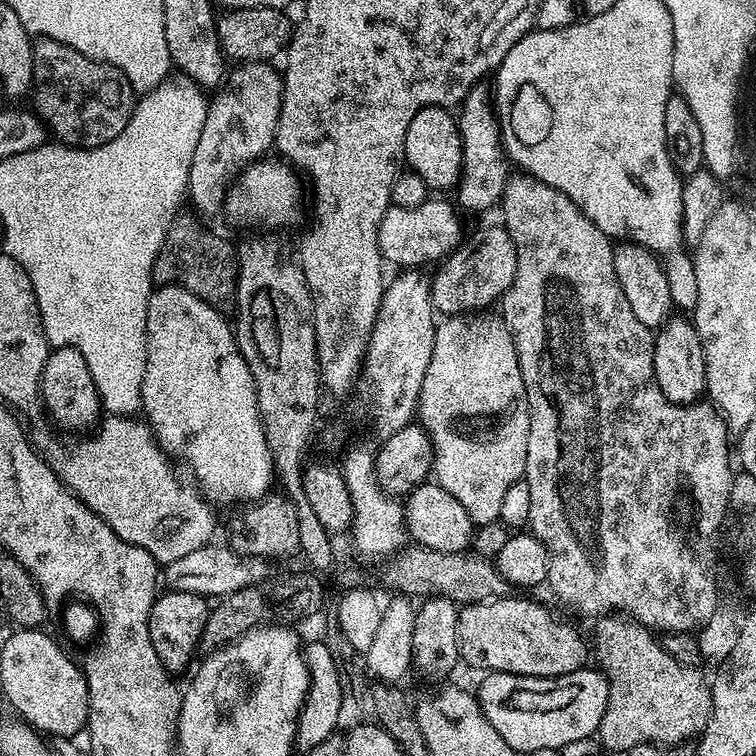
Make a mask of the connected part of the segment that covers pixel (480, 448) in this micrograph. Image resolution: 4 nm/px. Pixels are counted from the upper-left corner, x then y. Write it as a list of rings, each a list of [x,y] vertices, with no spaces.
[[[452,314],[435,325],[434,350],[430,354],[430,366],[426,366],[426,378],[422,378],[422,390],[418,405],[418,423],[424,429],[424,433],[432,443],[432,471],[435,483],[446,490],[458,502],[462,502],[466,514],[470,514],[473,525],[489,524],[500,519],[502,500],[510,486],[524,479],[526,470],[526,442],[530,438],[530,414],[528,413],[528,399],[526,398],[526,386],[522,382],[522,370],[518,366],[518,354],[514,346],[514,338],[510,330],[504,325],[499,315],[492,314]]]

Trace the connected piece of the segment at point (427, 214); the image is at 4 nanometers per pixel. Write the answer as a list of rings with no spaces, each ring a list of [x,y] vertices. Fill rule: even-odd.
[[[429,198],[422,206],[413,208],[389,207],[378,226],[378,246],[381,257],[389,265],[397,264],[400,270],[420,270],[423,264],[435,265],[452,255],[461,247],[460,220],[456,217],[455,203]],[[389,260],[389,261],[388,261]],[[436,260],[436,261],[435,261]]]

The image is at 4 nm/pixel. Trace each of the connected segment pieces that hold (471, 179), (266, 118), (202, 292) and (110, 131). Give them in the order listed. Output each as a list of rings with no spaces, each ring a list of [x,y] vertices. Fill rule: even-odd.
[[[483,83],[473,86],[458,108],[462,170],[454,189],[454,200],[463,211],[465,208],[468,212],[484,212],[495,204],[497,207],[503,201],[504,187],[508,185],[510,175],[510,161],[504,152],[504,139],[500,136],[500,121],[496,119],[494,96],[484,87]]]
[[[244,62],[236,68],[227,73],[226,79],[222,87],[211,97],[208,113],[206,114],[206,126],[202,126],[202,134],[198,138],[198,146],[194,149],[194,162],[190,162],[190,174],[188,175],[188,186],[186,189],[187,199],[192,199],[192,208],[197,217],[205,218],[204,216],[220,216],[223,206],[224,199],[228,193],[228,189],[232,187],[232,181],[240,175],[242,169],[250,164],[252,161],[259,159],[265,155],[264,152],[267,148],[271,149],[276,142],[276,127],[278,126],[278,118],[280,117],[280,111],[282,110],[282,98],[284,97],[284,78],[279,71],[276,72],[272,69],[273,65],[268,62]]]
[[[177,219],[169,228],[158,258],[152,267],[152,278],[157,285],[177,284],[190,290],[213,306],[224,306],[236,295],[236,254],[237,249],[228,240],[215,236],[203,228],[201,221]]]
[[[43,38],[33,43],[32,57],[31,107],[59,143],[67,144],[69,148],[97,148],[126,130],[138,96],[117,68],[78,54],[78,50],[67,48],[65,44]]]

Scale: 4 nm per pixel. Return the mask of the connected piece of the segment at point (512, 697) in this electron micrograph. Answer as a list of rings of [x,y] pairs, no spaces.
[[[585,666],[570,674],[561,676],[519,676],[509,672],[490,672],[483,678],[478,691],[482,714],[506,738],[506,746],[513,748],[517,754],[531,754],[534,750],[562,750],[570,742],[588,740],[595,737],[600,730],[602,714],[606,712],[608,701],[608,680],[603,672],[595,667]]]

